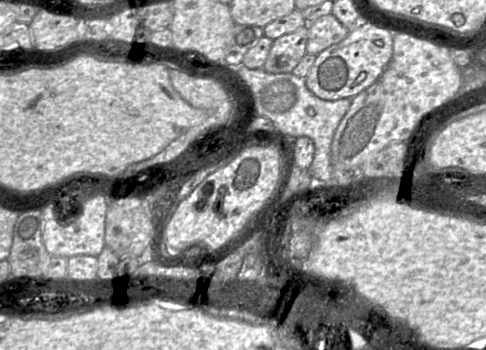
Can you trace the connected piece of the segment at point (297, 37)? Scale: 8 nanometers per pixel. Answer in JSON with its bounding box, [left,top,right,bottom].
[262,27,307,74]

